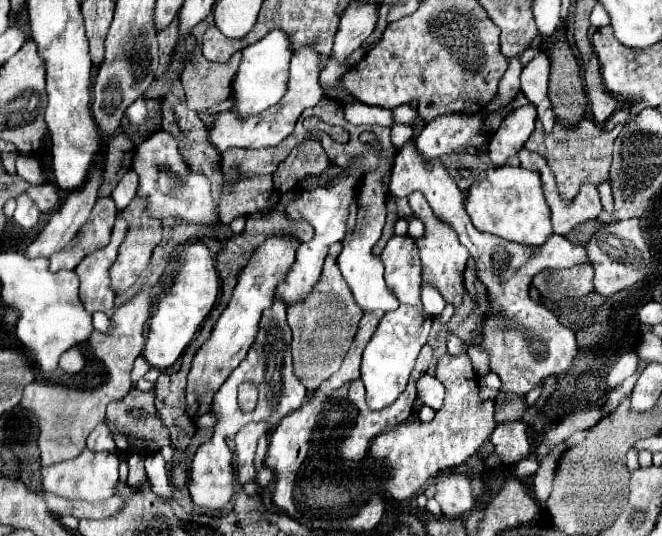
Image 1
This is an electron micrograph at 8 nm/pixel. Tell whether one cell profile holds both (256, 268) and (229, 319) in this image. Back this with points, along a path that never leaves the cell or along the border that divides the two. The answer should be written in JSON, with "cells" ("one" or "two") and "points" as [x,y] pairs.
{"cells":"one","points":[[248,280],[244,295],[251,313]]}

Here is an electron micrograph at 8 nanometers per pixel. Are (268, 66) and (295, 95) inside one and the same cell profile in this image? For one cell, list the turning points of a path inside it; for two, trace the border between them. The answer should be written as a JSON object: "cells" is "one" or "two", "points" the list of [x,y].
{"cells":"two","points":[[242,118],[260,114],[260,112],[264,112],[264,110],[268,110],[268,108],[280,102],[287,90],[289,65],[294,54]]}

